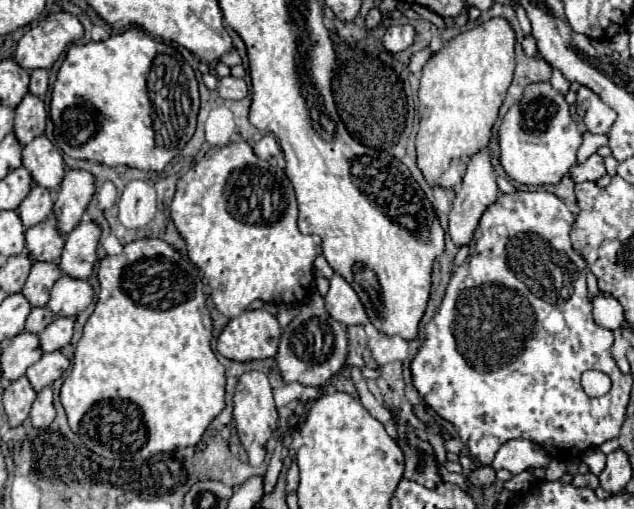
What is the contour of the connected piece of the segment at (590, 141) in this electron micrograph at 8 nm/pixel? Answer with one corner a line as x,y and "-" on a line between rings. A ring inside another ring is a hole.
583,134
583,144
577,150
577,162
585,162
599,146
607,144
607,136
599,136
599,134

